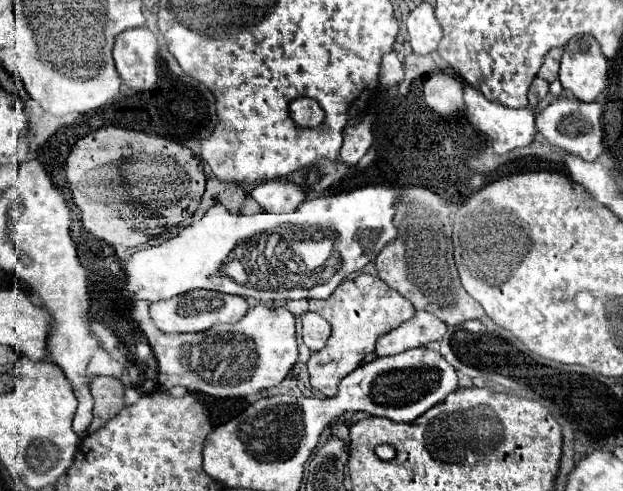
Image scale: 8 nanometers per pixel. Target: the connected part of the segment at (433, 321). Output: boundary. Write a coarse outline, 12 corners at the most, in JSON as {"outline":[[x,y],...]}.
{"outline":[[429,312],[379,338],[375,354],[391,356],[443,338],[447,324]]}

